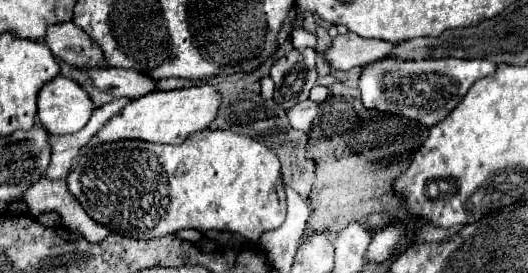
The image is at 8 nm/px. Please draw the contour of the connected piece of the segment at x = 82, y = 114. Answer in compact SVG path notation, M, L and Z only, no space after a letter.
M57 76L41 88L37 106L37 122L49 134L59 136L79 132L95 110L89 94L65 76Z

